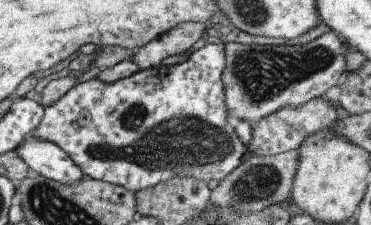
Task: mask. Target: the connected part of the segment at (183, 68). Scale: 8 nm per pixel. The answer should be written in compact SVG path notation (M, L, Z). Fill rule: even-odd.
M208 44L194 51L183 64L139 70L116 83L102 83L99 79L76 84L55 104L44 107L43 118L24 140L52 142L64 150L90 179L120 186L136 193L175 177L222 181L233 172L250 152L237 136L234 122L225 102L223 73L226 60L225 44Z

